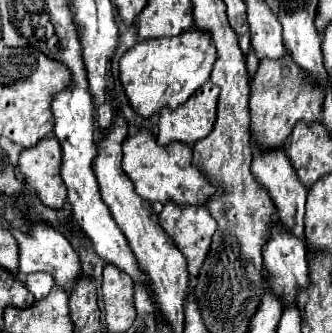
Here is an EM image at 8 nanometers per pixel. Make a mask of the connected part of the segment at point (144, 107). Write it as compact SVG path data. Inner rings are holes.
M190 28L186 34L172 38L156 38L136 42L120 60L120 82L126 90L126 96L132 108L140 116L154 116L162 106L176 108L184 104L202 82L210 80L212 66L216 62L216 50L210 30Z

